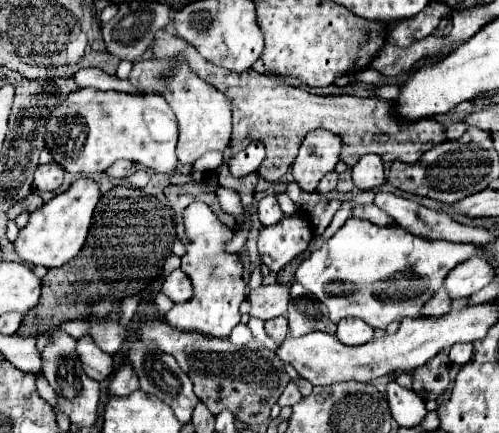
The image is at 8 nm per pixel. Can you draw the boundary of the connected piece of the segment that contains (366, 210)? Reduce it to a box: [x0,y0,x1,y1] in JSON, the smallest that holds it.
[352,205,396,227]

